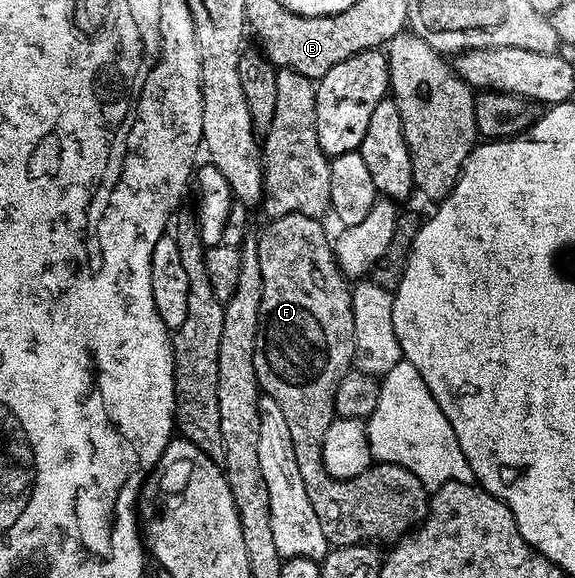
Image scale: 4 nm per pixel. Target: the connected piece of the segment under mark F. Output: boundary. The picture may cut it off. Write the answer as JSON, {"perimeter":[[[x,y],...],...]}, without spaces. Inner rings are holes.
{"perimeter":[[[288,215],[266,222],[265,232],[256,236],[257,252],[259,253],[259,269],[263,273],[263,297],[259,305],[259,329],[257,330],[257,344],[255,345],[255,373],[257,374],[257,385],[264,394],[270,395],[279,405],[283,417],[287,420],[287,429],[291,429],[291,441],[295,445],[295,461],[299,465],[299,473],[303,476],[303,489],[307,489],[307,497],[311,497],[311,509],[315,509],[315,517],[319,517],[319,525],[323,525],[323,533],[327,541],[334,548],[355,546],[357,544],[368,544],[375,539],[389,539],[396,541],[403,535],[408,535],[417,524],[425,520],[429,512],[430,492],[423,481],[419,479],[409,468],[403,468],[399,464],[374,462],[365,472],[359,473],[353,479],[333,479],[324,469],[324,462],[321,459],[321,443],[324,441],[325,429],[331,425],[335,418],[333,410],[333,398],[337,392],[339,381],[354,366],[355,360],[355,321],[353,320],[353,293],[347,286],[346,276],[337,265],[335,258],[335,247],[331,242],[331,235],[325,232],[324,222],[321,219],[312,219],[306,215]]]}

